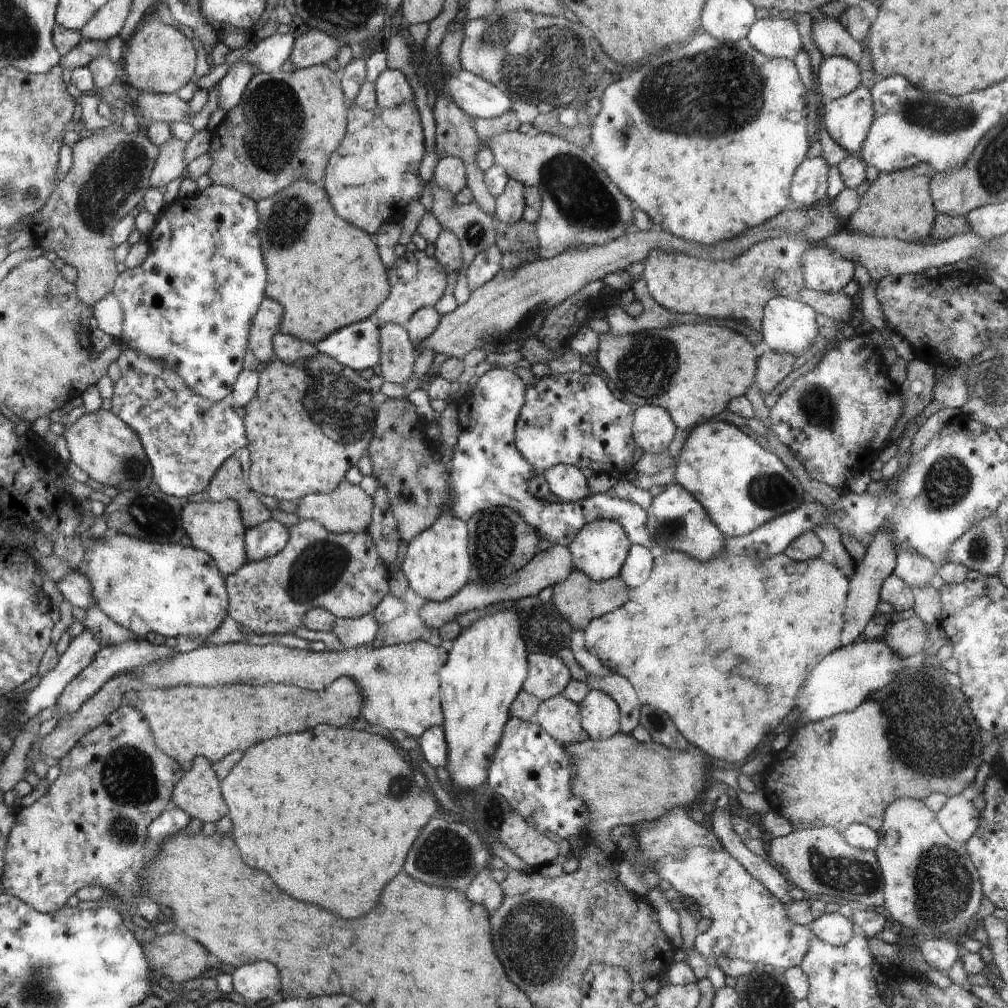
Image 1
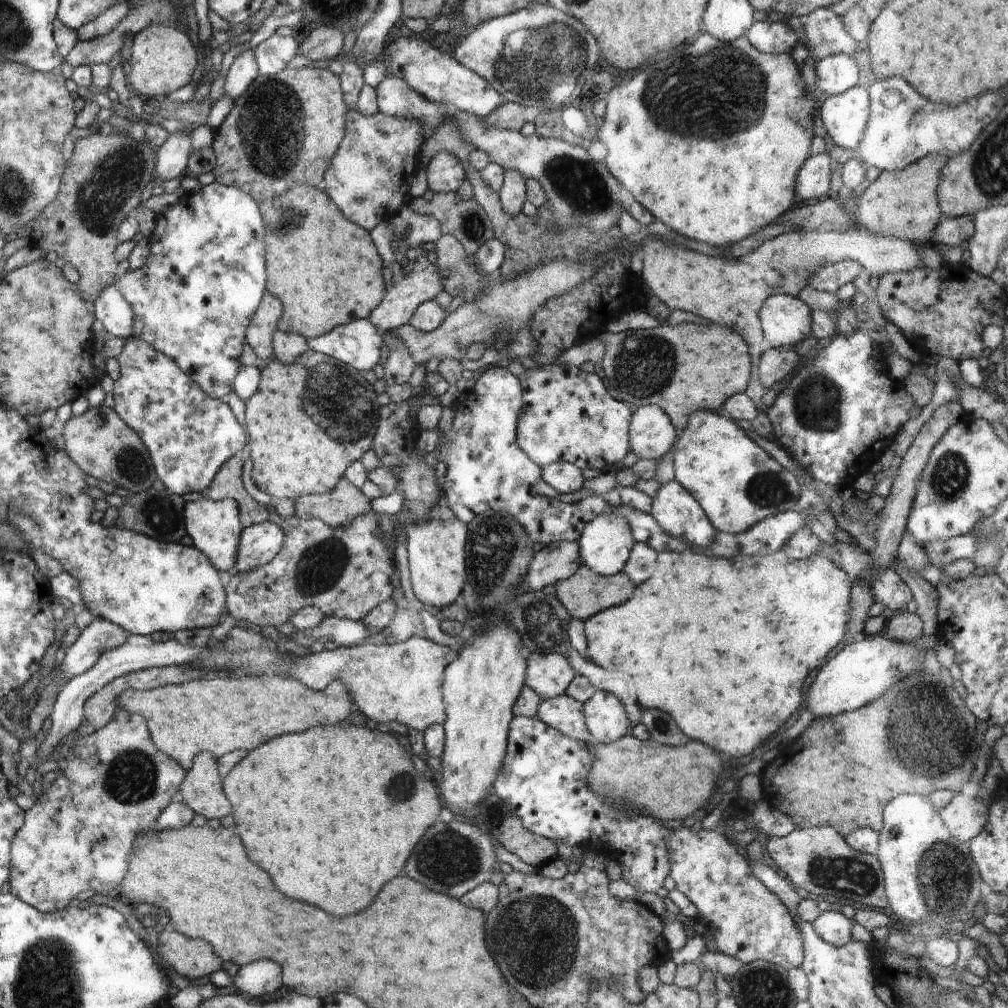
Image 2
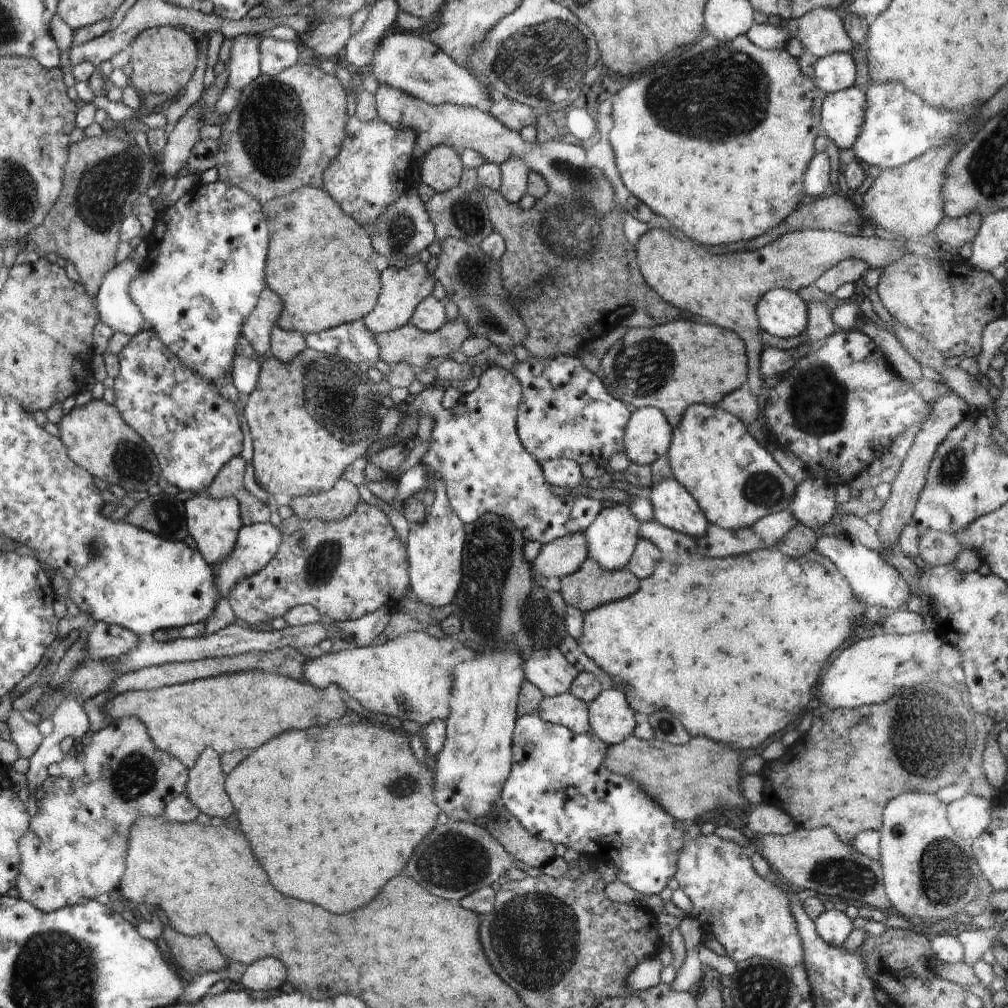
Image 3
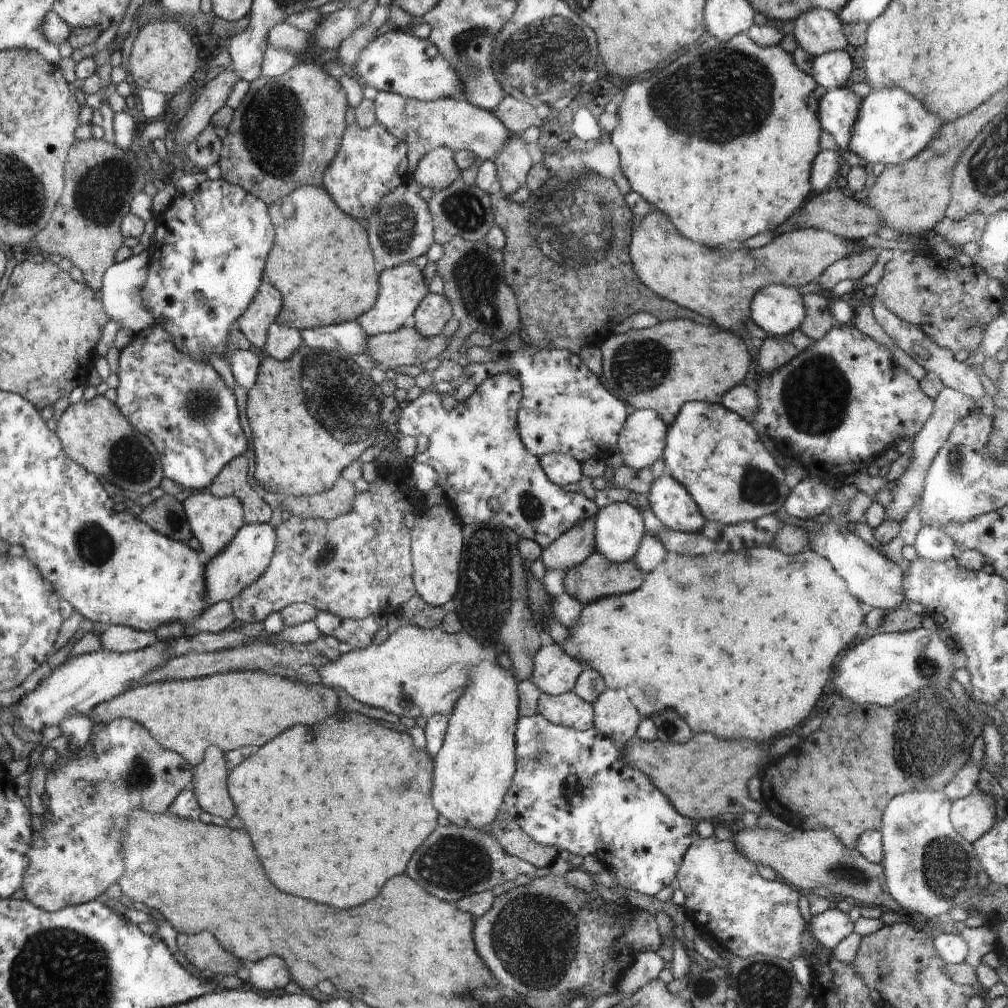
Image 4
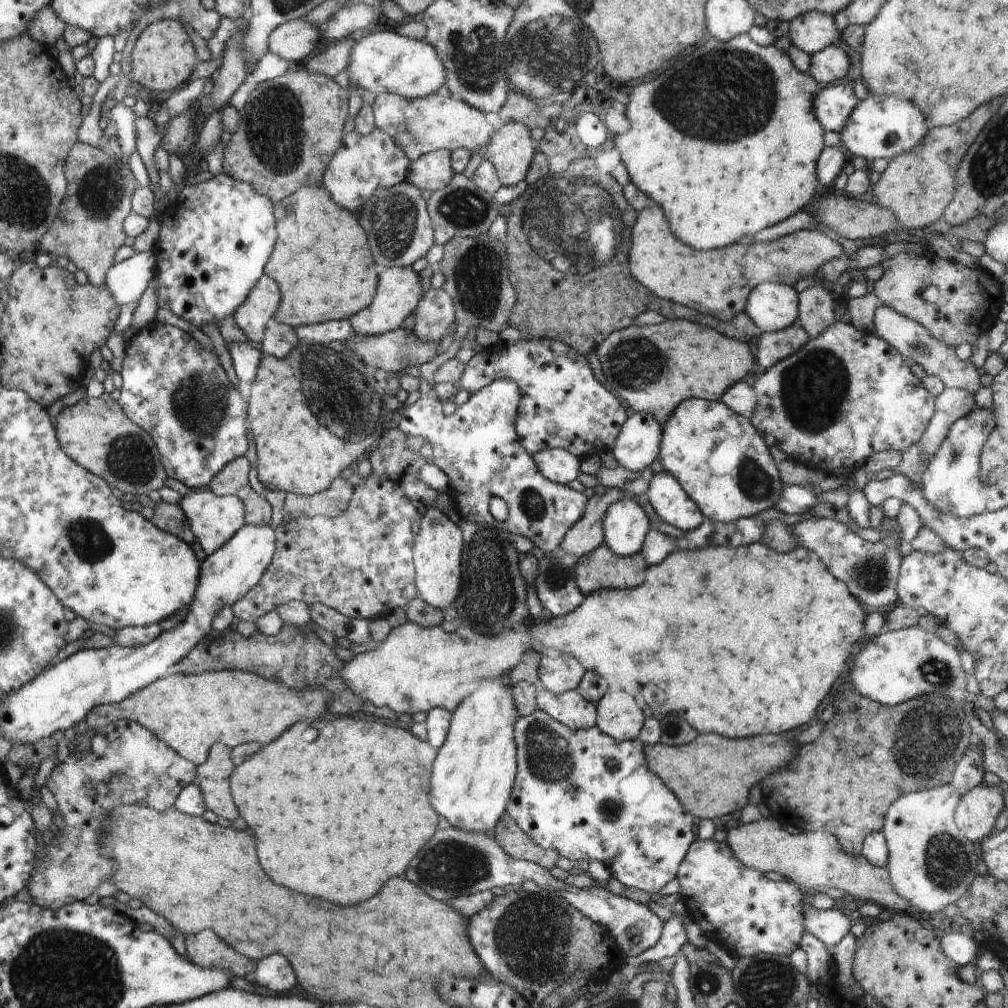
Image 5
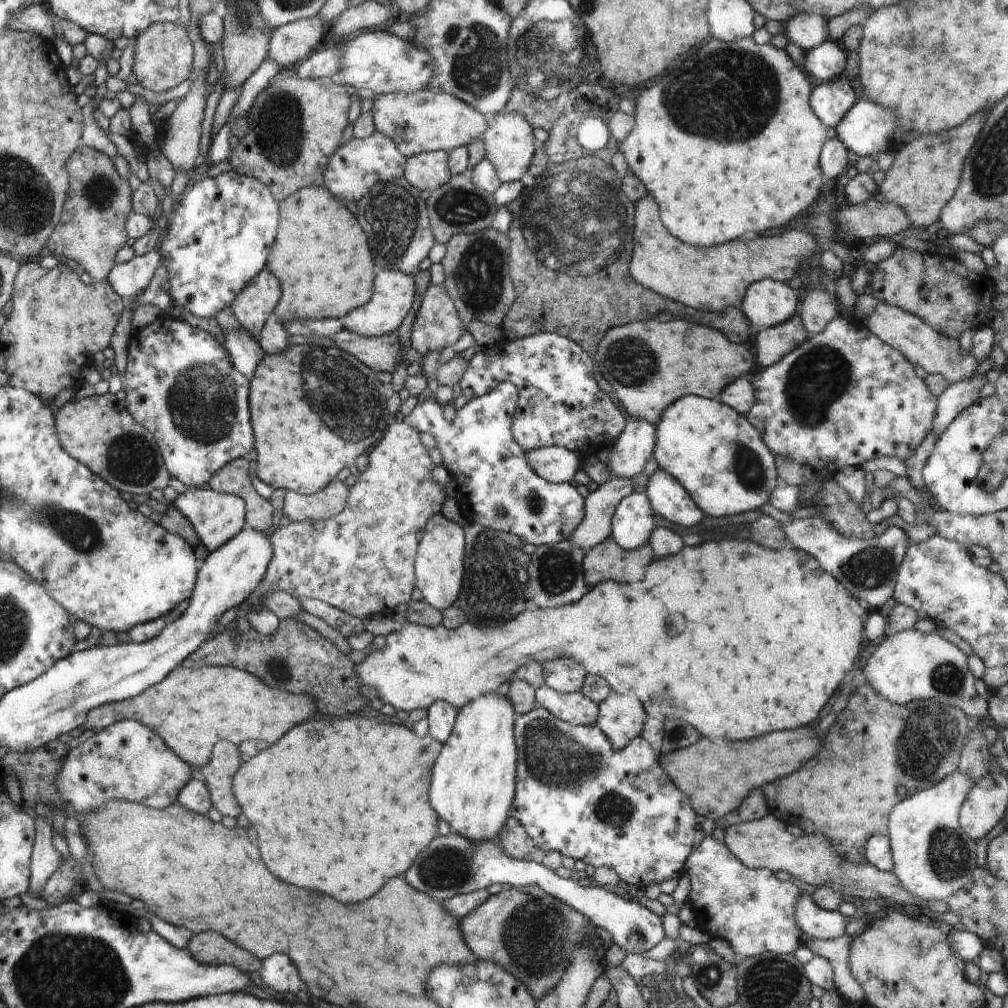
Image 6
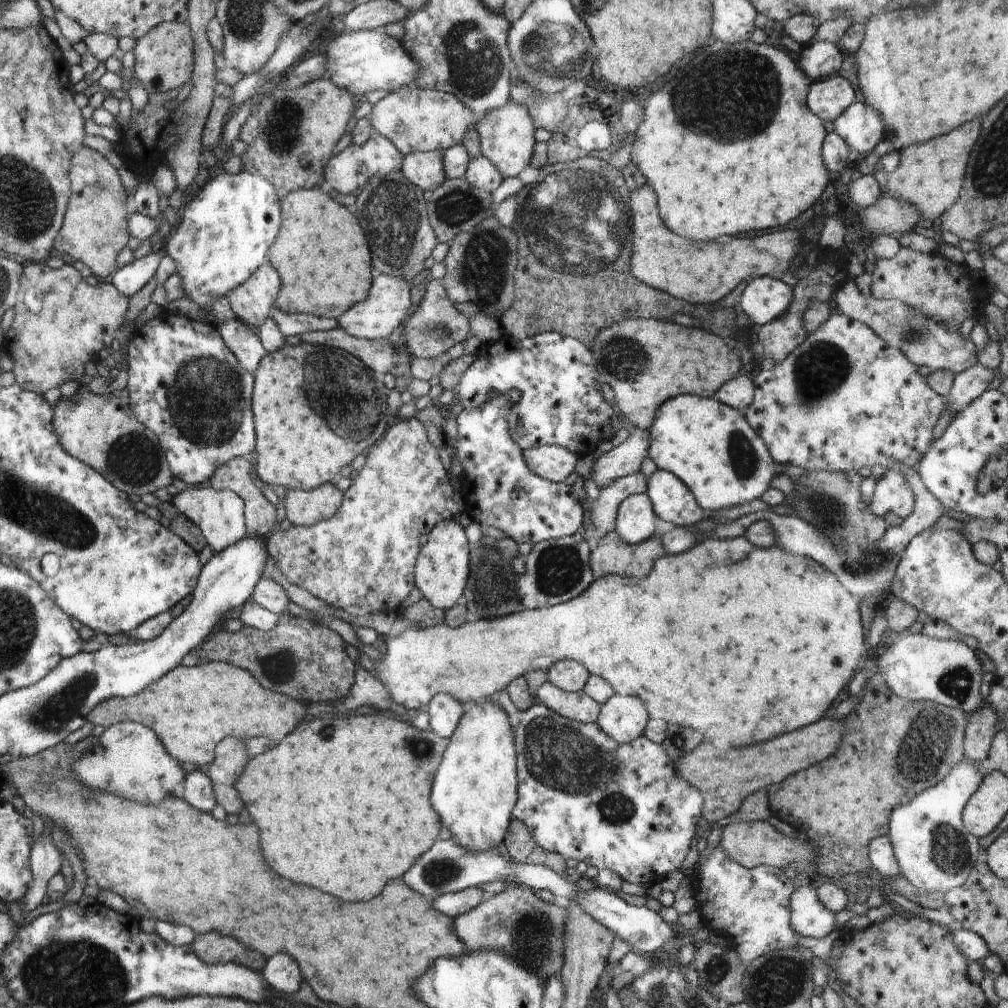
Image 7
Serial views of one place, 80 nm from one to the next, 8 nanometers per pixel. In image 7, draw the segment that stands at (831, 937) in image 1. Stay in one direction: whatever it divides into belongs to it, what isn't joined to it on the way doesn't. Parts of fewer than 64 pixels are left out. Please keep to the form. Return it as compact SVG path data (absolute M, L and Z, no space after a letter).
M805 884L790 897L790 920L800 937L824 938L836 928L836 916L818 898L817 889Z

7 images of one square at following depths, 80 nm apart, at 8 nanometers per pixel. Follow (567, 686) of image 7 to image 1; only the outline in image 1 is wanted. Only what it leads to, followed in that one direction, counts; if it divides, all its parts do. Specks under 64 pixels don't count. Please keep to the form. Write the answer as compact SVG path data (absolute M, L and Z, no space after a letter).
M531 653L530 672L524 685L524 691L545 701L562 694L572 678L567 664L560 657Z

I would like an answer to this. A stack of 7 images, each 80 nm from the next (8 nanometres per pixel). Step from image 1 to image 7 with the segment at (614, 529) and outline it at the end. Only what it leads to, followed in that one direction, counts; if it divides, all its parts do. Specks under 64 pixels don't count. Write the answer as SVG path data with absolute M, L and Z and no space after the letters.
M646 493L628 495L615 515L615 531L628 544L654 537L656 513Z

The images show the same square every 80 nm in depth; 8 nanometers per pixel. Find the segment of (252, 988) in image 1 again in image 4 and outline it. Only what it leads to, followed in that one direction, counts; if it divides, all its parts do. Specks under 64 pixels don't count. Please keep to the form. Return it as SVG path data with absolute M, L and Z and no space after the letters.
M272 956L250 968L249 982L260 990L278 990L290 982L290 972L281 958Z

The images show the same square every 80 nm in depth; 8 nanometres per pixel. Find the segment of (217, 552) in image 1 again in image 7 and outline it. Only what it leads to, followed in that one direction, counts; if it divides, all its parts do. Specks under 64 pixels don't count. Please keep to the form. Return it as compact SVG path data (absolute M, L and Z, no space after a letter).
M208 484L190 486L173 497L172 503L180 514L188 517L198 526L205 536L207 544L216 553L230 545L235 545L248 535L248 528L245 525L245 502L238 493L230 489L216 490Z

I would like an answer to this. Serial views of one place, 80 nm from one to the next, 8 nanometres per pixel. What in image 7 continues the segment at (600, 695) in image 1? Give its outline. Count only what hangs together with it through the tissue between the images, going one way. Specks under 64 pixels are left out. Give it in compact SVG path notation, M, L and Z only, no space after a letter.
M615 692L601 704L597 723L609 737L624 744L642 735L649 720L643 699L632 693Z

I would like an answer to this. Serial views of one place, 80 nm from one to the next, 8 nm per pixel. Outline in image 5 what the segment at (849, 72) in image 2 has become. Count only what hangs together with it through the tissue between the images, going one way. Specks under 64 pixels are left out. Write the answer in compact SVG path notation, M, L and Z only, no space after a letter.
M830 45L811 56L808 73L817 83L826 86L832 83L846 81L850 68L850 59L839 46Z

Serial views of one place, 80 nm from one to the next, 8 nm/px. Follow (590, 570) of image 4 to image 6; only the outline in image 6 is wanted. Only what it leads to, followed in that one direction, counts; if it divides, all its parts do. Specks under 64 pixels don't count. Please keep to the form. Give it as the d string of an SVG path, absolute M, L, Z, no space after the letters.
M608 537L586 552L584 576L590 588L607 580L630 584L634 580L642 580L647 566L655 559L653 548L648 544L626 550Z

